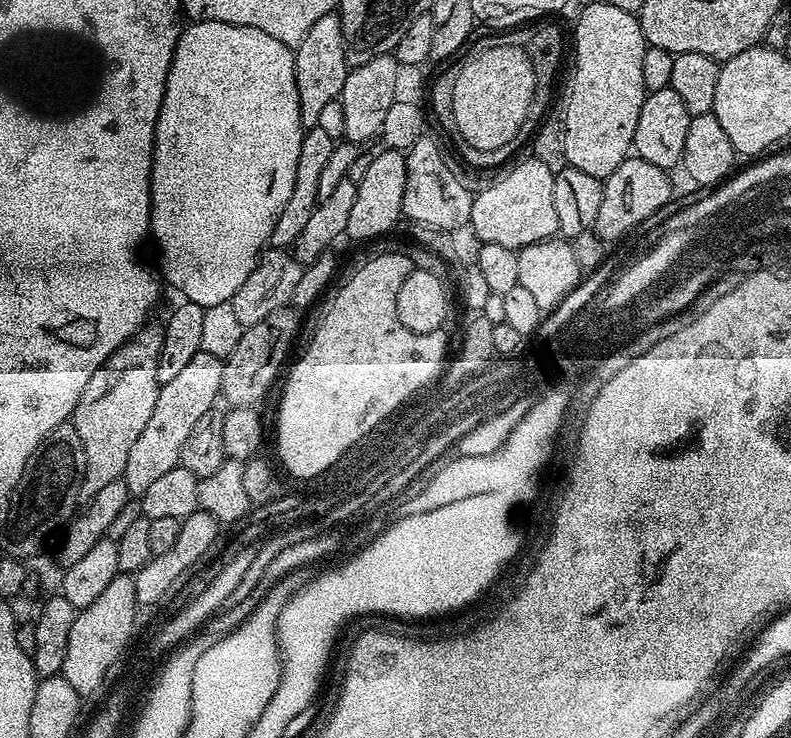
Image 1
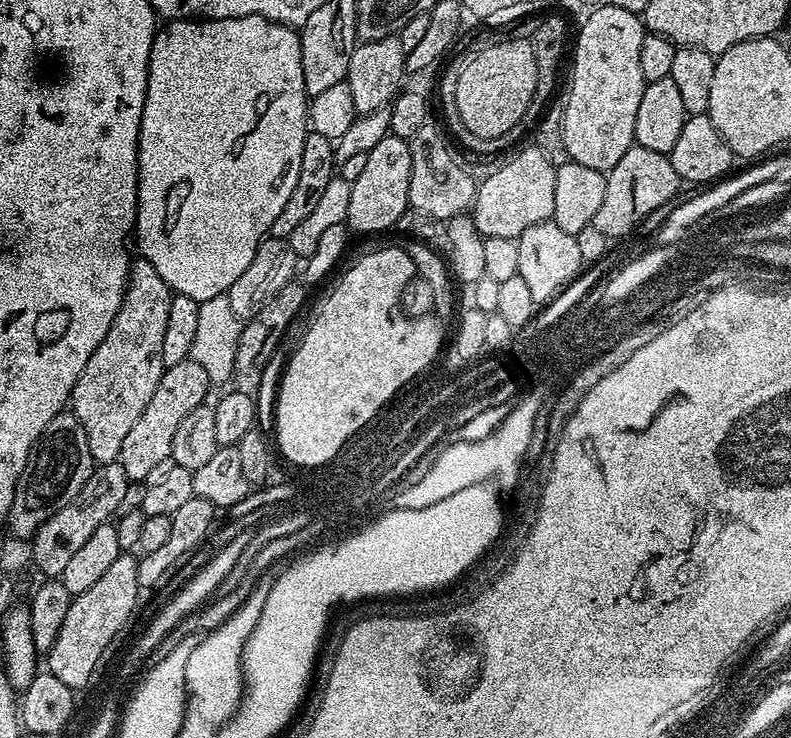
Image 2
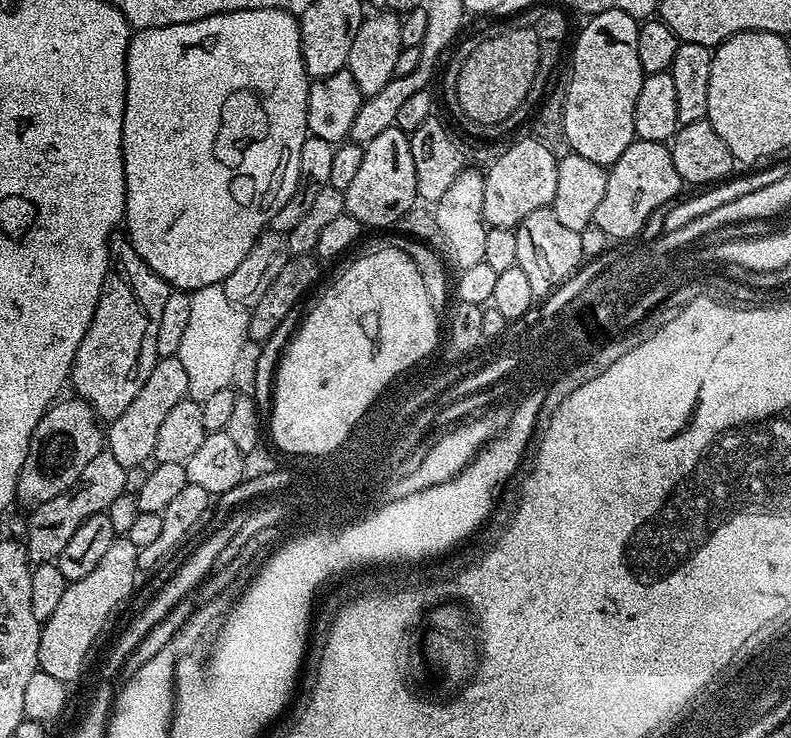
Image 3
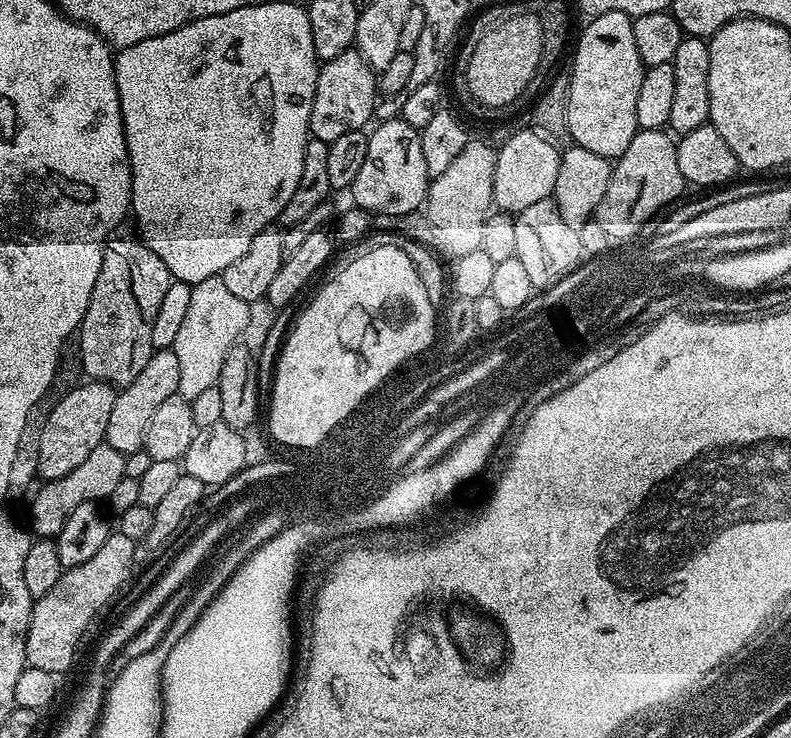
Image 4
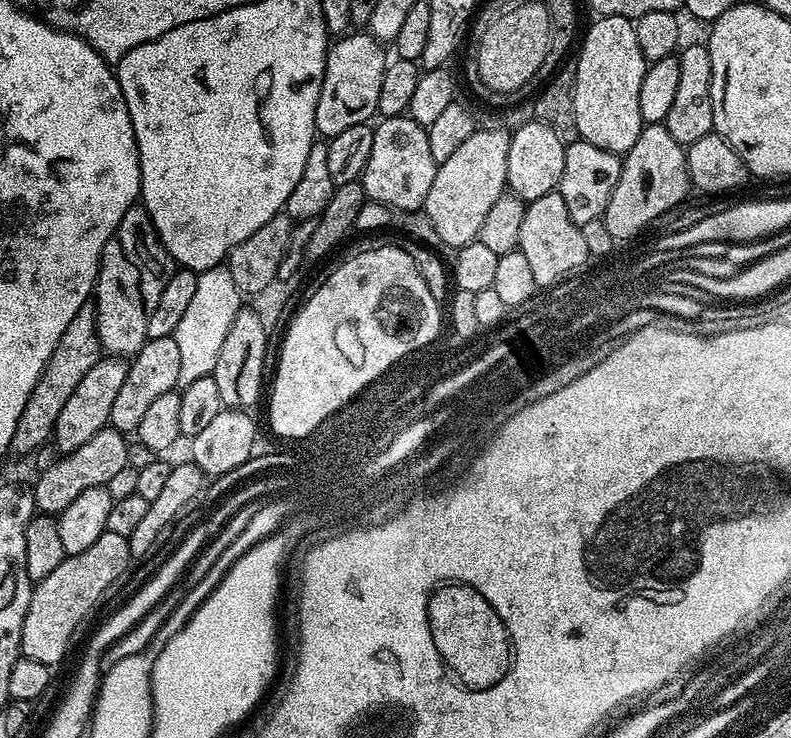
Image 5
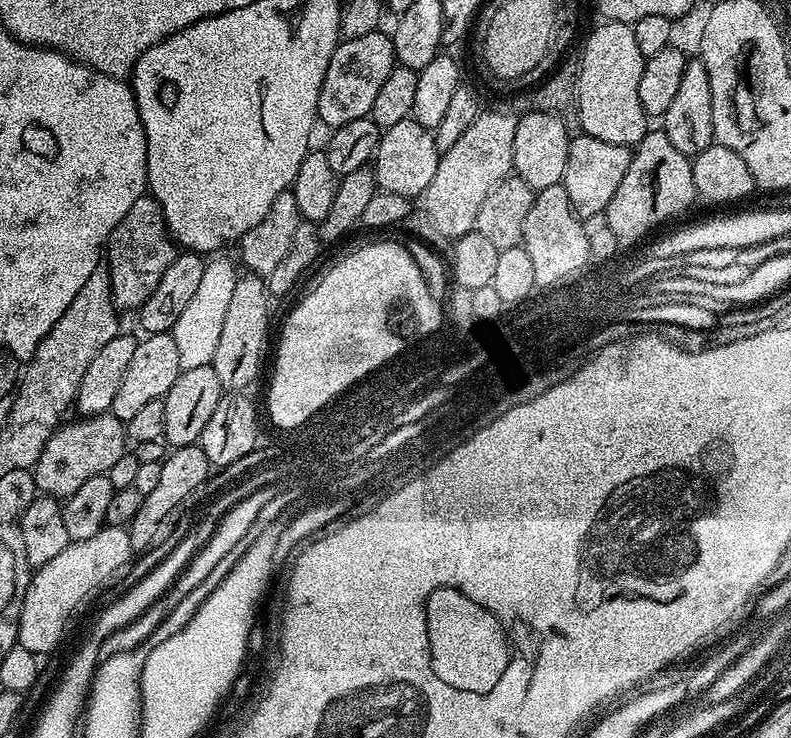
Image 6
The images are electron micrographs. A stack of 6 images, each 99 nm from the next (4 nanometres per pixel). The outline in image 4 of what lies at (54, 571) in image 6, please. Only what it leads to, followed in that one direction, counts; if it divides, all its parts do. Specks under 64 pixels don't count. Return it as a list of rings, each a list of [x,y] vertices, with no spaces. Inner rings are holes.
[[[113,531],[99,550],[82,562],[82,566],[64,569],[62,578],[58,578],[50,594],[35,597],[26,638],[27,667],[61,674],[75,662],[76,647],[87,634],[92,619],[116,595],[119,597],[123,593],[124,585],[132,577],[136,545],[137,541],[126,538],[126,534]]]

